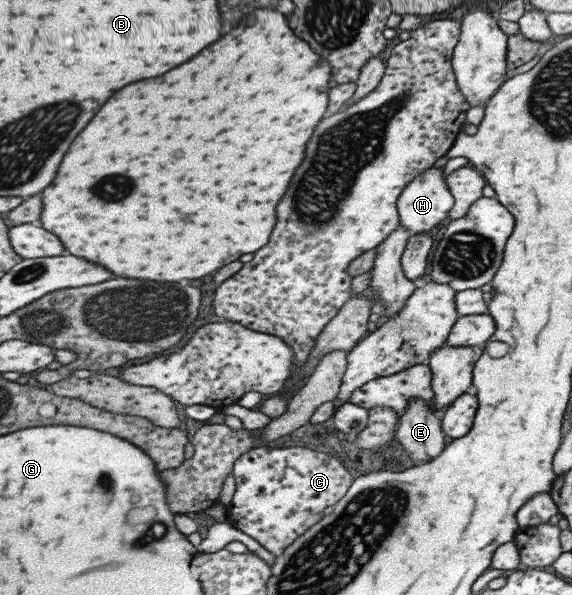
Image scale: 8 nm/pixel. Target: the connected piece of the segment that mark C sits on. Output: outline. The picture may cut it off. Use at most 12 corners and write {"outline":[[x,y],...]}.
{"outline":[[257,446],[228,521],[276,557],[353,481],[337,458]]}

